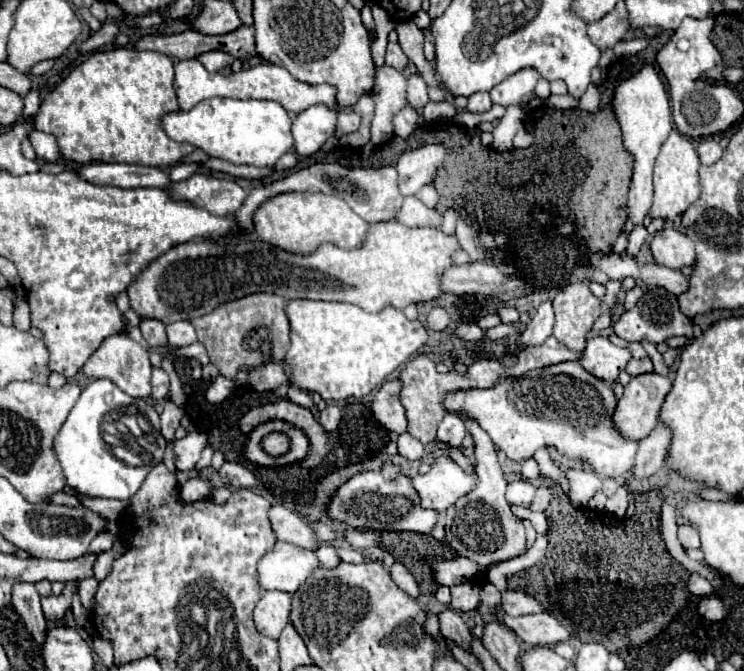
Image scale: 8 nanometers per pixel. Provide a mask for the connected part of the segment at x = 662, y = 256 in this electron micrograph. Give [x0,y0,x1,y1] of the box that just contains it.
[650,228,696,268]

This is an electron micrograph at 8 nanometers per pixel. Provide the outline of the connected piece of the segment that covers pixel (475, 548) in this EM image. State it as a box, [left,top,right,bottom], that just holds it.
[446,416,524,564]

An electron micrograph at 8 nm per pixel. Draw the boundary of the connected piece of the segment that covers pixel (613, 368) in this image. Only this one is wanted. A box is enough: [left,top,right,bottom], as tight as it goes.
[580,336,632,382]

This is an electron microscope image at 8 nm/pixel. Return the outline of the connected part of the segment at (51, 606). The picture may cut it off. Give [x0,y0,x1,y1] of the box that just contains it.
[40,582,78,624]

